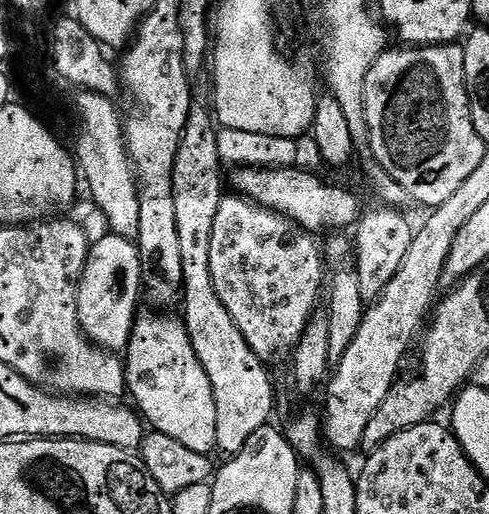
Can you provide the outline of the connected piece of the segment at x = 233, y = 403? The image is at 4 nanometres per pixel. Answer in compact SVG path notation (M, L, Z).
M194 103L193 109L181 132L181 144L175 154L173 167L173 197L175 198L175 227L179 232L179 251L183 257L183 305L185 304L185 329L191 338L191 346L203 362L203 370L207 370L207 378L211 378L211 390L215 394L215 438L216 451L226 452L232 458L247 446L247 438L255 434L255 430L266 427L273 416L273 380L269 377L266 361L261 360L251 346L247 346L247 338L235 326L235 318L227 314L227 306L219 302L219 294L215 294L215 282L211 282L211 230L215 226L215 213L219 211L219 202L223 195L223 163L217 145L219 128L215 116L201 105Z

